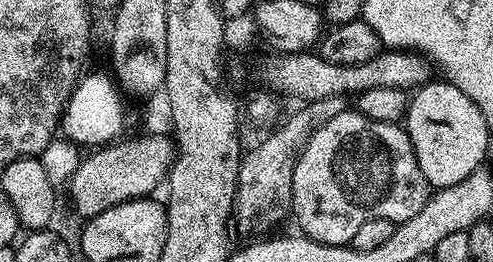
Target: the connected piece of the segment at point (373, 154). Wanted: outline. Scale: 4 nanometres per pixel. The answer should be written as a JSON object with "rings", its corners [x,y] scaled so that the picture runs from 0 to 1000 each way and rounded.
{"rings":[[[700,412],[653,489],[629,519],[609,607],[596,641],[592,691],[592,817],[609,878],[637,920],[657,935],[704,939],[718,885],[742,840],[773,832],[805,855],[832,840],[872,744],[868,691],[844,607],[826,492],[799,466],[761,466],[724,435],[720,416]]]}

